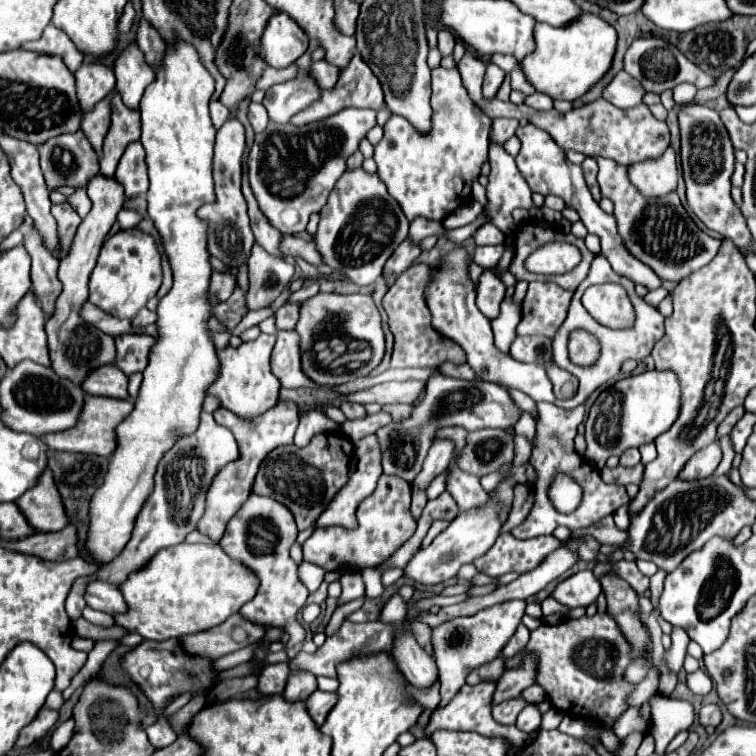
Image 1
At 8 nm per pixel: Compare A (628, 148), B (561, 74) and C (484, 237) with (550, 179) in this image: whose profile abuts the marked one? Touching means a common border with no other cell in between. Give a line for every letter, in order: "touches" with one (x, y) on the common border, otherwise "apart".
A: touches (548, 135)
B: apart
C: apart

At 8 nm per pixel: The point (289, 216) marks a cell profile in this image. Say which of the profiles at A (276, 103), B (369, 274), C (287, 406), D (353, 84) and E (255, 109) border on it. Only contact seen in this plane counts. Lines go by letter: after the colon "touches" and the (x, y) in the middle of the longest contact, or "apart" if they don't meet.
A: touches (278, 122)
B: touches (330, 191)
C: apart
D: touches (333, 115)
E: touches (263, 129)

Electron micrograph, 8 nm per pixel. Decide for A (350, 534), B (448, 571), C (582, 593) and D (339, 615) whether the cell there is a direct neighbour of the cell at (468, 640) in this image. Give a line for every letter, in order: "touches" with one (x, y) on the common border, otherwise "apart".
A: apart
B: apart
C: apart
D: apart

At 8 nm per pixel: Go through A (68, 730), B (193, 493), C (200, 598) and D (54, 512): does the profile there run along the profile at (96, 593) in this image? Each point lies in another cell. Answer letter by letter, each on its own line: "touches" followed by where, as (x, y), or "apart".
A: apart
B: touches (91, 580)
C: touches (124, 601)
D: apart

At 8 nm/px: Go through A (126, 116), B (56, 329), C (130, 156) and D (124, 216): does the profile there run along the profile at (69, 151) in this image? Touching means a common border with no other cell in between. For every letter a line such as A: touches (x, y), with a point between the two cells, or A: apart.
A: touches (99, 163)
B: touches (91, 177)
C: apart
D: apart

